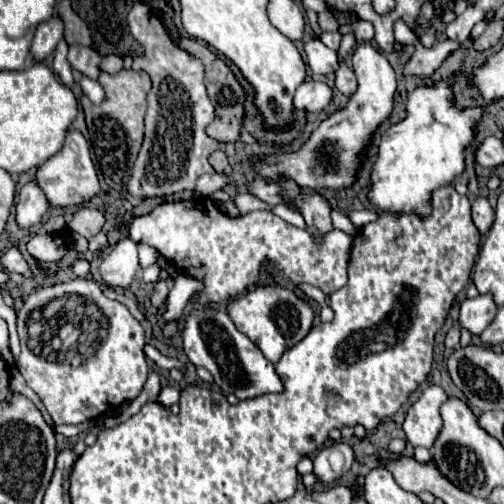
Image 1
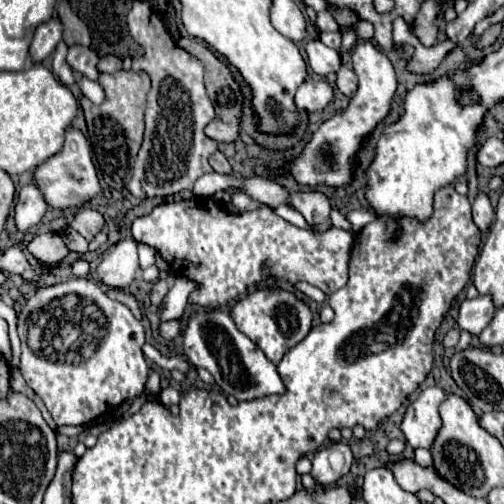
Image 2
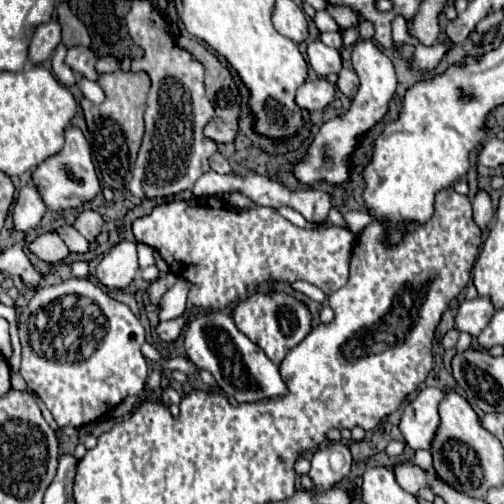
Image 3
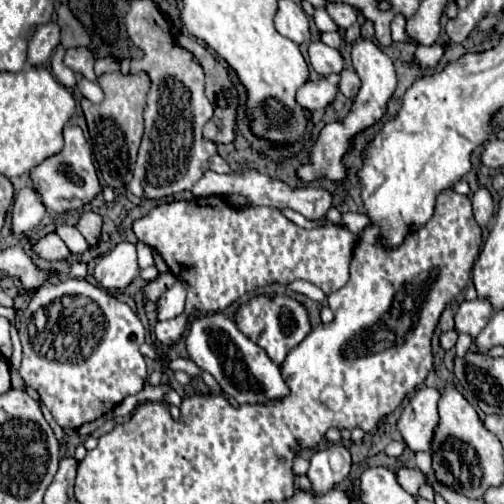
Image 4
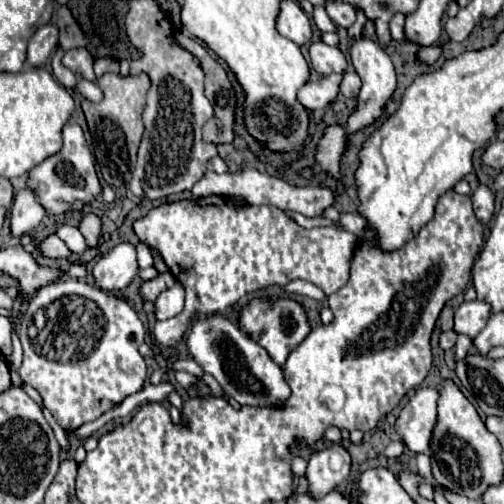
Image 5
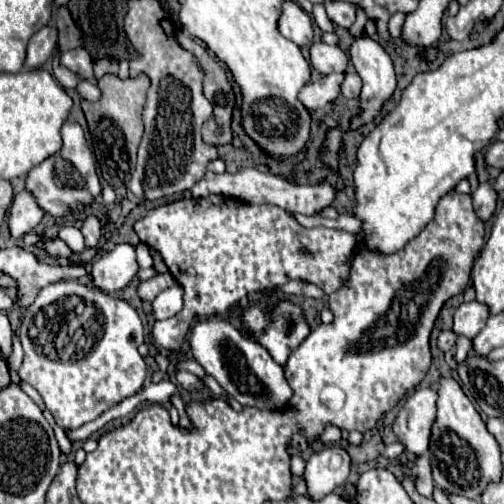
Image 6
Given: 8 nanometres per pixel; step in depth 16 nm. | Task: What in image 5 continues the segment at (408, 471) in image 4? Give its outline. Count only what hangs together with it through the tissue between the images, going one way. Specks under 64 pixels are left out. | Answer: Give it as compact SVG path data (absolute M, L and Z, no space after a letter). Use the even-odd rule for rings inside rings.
M402 472L402 476L400 476L400 484L402 484L402 488L404 488L410 496L418 496L418 490L416 490L418 482L420 482L420 476L414 474L414 472Z

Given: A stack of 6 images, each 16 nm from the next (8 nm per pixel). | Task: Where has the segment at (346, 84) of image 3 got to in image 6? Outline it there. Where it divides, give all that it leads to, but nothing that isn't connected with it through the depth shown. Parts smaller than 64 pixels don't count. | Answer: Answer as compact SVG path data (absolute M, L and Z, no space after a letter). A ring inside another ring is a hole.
M346 72L346 80L342 82L342 94L346 98L358 98L362 90L362 80L356 72Z

